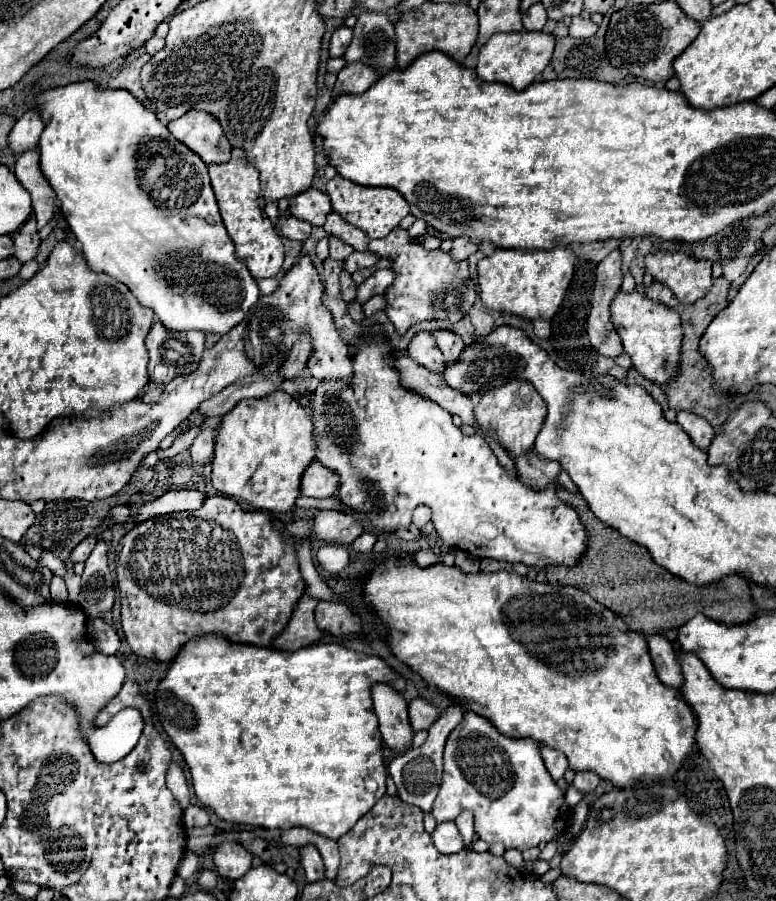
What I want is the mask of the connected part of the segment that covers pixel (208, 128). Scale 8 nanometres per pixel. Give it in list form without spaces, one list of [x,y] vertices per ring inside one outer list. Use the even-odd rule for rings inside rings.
[[[190,110],[182,118],[168,124],[170,134],[196,152],[206,164],[226,162],[230,158],[230,142],[224,136],[220,122],[202,110]]]

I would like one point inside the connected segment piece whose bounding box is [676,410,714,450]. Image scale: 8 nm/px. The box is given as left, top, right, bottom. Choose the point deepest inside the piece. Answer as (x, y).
(701, 432)

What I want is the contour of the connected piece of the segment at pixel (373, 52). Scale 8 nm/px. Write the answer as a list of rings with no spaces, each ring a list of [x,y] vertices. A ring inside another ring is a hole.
[[[362,12],[354,26],[354,38],[344,54],[346,62],[368,60],[380,72],[396,64],[394,24],[384,12]]]

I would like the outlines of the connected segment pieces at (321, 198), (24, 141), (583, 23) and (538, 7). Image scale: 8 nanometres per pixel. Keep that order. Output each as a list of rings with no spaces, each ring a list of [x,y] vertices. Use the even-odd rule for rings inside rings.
[[[310,188],[308,192],[294,196],[290,200],[290,214],[312,226],[324,226],[326,216],[330,212],[332,212],[332,204],[330,204],[328,196],[314,188]]]
[[[34,108],[34,110],[28,110],[18,122],[16,126],[12,128],[10,132],[10,148],[16,152],[16,154],[22,154],[26,150],[32,150],[38,146],[38,140],[40,140],[40,134],[44,130],[44,122],[42,122],[42,116],[40,112]]]
[[[576,16],[576,18],[572,18],[572,26],[568,28],[568,34],[572,38],[590,38],[596,34],[596,30],[598,30],[598,26],[592,20],[584,20],[582,16]]]
[[[536,2],[526,14],[522,14],[524,30],[542,30],[546,26],[546,22],[548,22],[548,16],[540,2]]]

